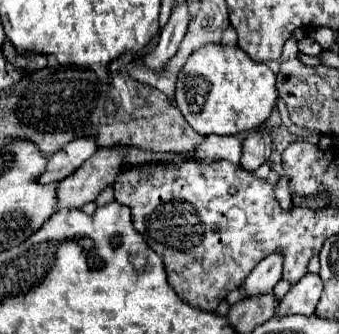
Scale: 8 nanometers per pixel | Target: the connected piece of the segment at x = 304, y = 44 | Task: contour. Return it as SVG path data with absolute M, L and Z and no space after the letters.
M307 35L299 41L299 53L305 53L305 55L319 55L321 51L323 51L321 45L319 45L315 39L307 37Z

